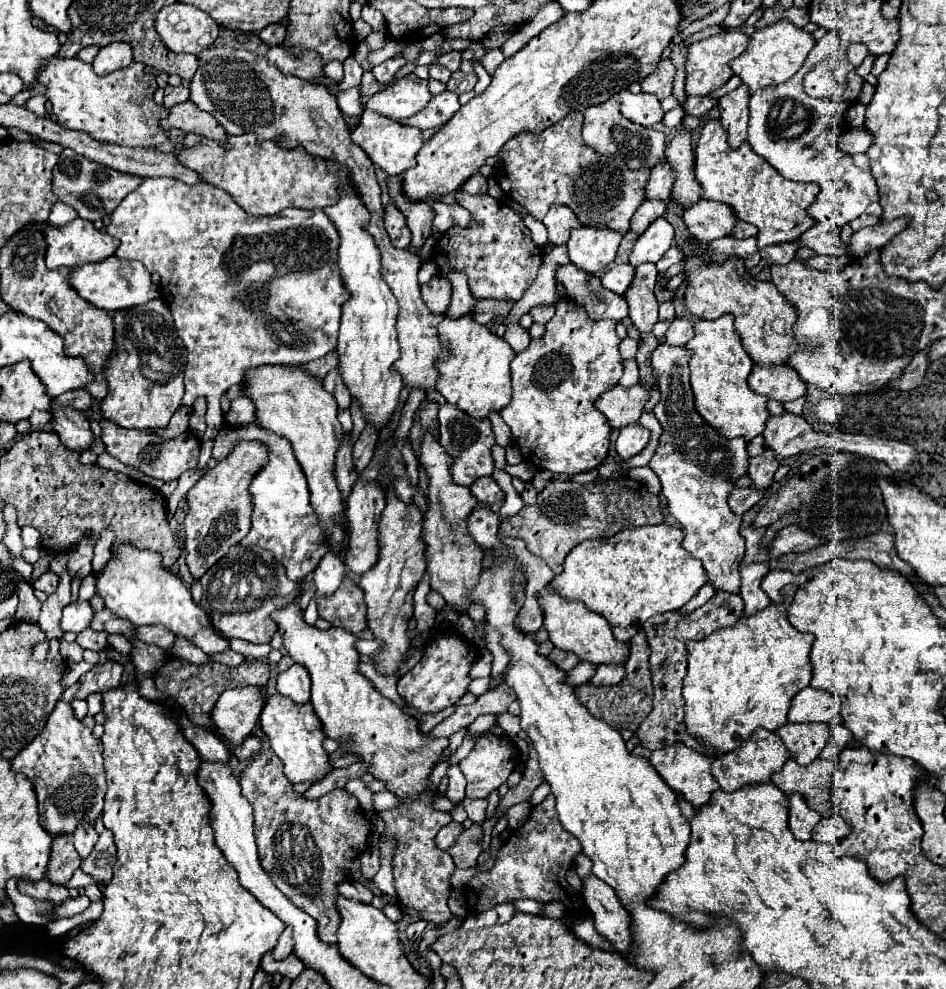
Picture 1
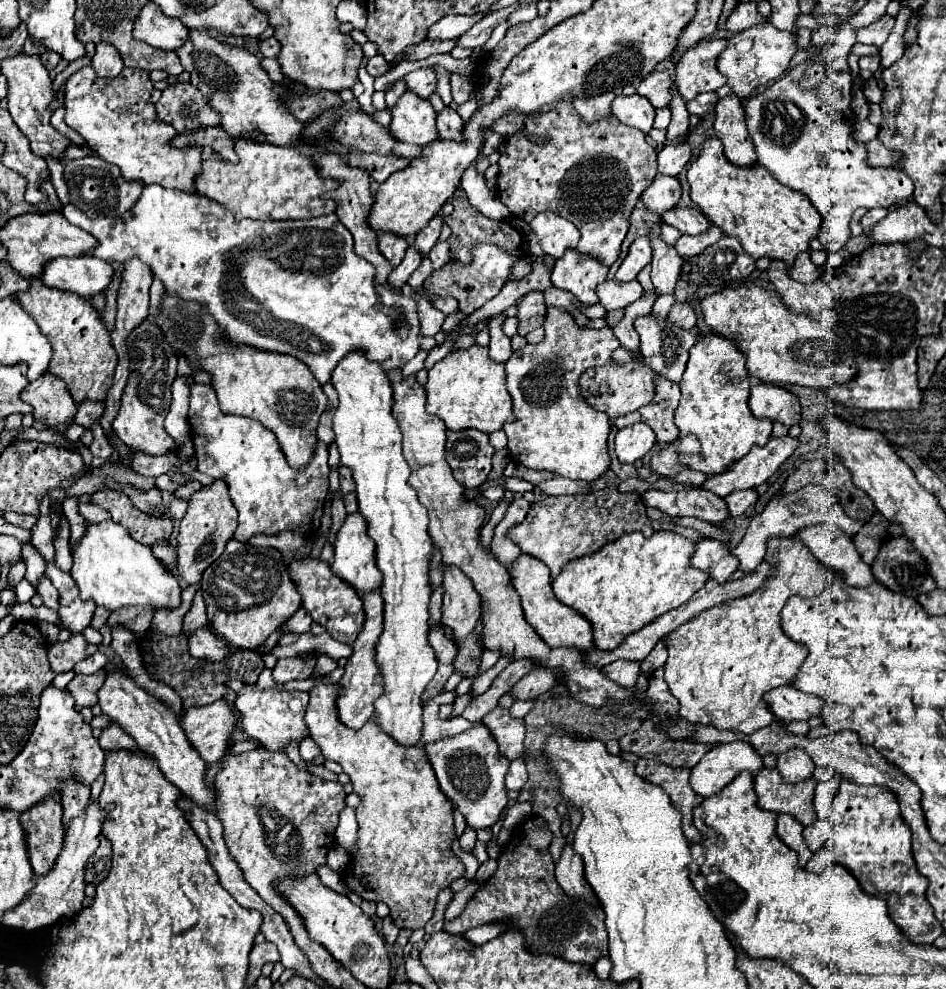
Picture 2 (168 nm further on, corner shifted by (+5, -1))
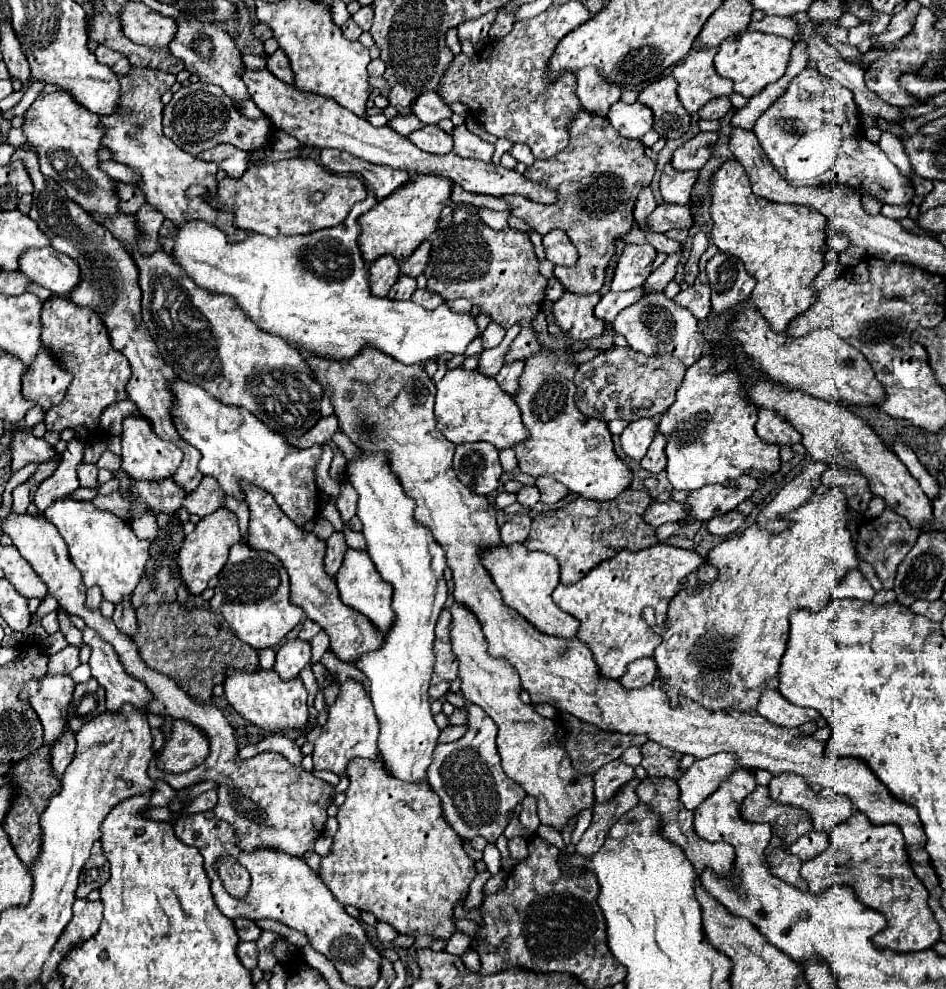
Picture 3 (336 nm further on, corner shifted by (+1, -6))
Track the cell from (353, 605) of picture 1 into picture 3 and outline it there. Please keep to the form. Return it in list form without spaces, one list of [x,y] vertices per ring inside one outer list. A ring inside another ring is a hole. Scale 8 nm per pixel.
[[[241,484],[241,492],[245,492],[245,502],[251,512],[249,530],[247,530],[247,546],[255,550],[271,552],[281,560],[291,582],[291,594],[289,594],[291,604],[303,608],[307,618],[311,618],[323,628],[323,632],[329,636],[329,650],[343,662],[355,662],[361,658],[361,654],[377,650],[383,644],[385,636],[381,636],[363,614],[357,614],[353,608],[341,602],[335,580],[323,568],[325,540],[293,524],[275,504],[269,492],[253,484]]]

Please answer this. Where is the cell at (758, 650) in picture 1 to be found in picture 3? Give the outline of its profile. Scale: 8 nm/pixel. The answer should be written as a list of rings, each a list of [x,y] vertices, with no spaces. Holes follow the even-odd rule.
[[[829,488],[827,494],[815,494],[811,500],[807,500],[807,504],[795,508],[793,512],[789,512],[785,516],[785,520],[789,520],[789,526],[781,532],[769,532],[765,530],[761,524],[753,524],[749,528],[745,528],[741,534],[717,544],[709,554],[707,554],[707,564],[715,566],[719,570],[719,576],[713,584],[701,584],[697,580],[697,576],[689,574],[685,580],[683,580],[683,588],[681,592],[671,600],[669,604],[669,616],[667,616],[667,622],[665,622],[665,628],[661,630],[661,644],[657,646],[655,650],[655,662],[657,662],[657,676],[665,682],[665,690],[669,694],[669,698],[673,700],[673,706],[679,704],[677,700],[677,694],[683,694],[695,702],[699,702],[701,706],[705,706],[707,710],[741,710],[741,712],[753,712],[759,704],[759,696],[761,692],[771,684],[771,688],[777,688],[777,674],[779,674],[779,664],[781,664],[781,658],[783,658],[783,652],[787,648],[787,638],[789,638],[789,614],[793,610],[801,610],[801,608],[807,608],[807,610],[821,610],[829,598],[831,598],[831,592],[833,588],[837,586],[837,582],[853,568],[859,568],[859,560],[857,560],[857,554],[855,554],[855,544],[853,544],[853,538],[851,538],[851,530],[849,530],[849,520],[847,520],[847,500],[845,500],[845,494],[841,492],[841,488]],[[685,588],[697,588],[697,592],[687,592]],[[691,684],[691,686],[689,686]]]

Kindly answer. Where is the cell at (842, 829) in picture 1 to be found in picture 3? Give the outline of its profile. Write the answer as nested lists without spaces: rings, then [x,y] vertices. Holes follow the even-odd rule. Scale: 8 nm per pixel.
[[[807,832],[793,846],[789,846],[787,852],[799,856],[805,862],[805,860],[815,858],[817,854],[821,854],[827,848],[827,844],[829,844],[829,834],[827,832]]]

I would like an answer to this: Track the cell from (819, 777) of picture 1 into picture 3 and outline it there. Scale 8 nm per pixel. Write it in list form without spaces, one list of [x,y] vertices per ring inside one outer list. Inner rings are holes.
[[[757,786],[741,804],[741,816],[747,822],[767,822],[773,834],[783,840],[783,846],[791,846],[797,838],[811,832],[809,814],[801,808],[785,806],[769,798],[765,786]]]

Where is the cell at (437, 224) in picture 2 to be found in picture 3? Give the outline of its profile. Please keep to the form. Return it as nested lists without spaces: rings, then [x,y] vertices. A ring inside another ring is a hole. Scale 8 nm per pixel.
[[[425,240],[403,264],[401,264],[401,276],[411,276],[417,278],[419,274],[423,274],[425,266],[427,266],[427,258],[429,258],[429,250],[431,250],[431,242]]]

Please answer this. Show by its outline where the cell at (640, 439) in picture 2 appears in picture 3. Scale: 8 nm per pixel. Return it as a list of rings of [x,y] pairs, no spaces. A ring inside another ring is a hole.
[[[651,418],[635,420],[621,432],[621,448],[631,460],[639,462],[645,456],[649,444],[653,442],[655,432],[657,432],[657,426]]]

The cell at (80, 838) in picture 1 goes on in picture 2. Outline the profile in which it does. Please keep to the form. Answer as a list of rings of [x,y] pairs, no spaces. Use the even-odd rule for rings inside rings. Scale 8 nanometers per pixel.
[[[69,779],[63,785],[63,793],[61,793],[61,803],[63,803],[63,825],[69,825],[75,817],[85,815],[85,807],[89,805],[91,793],[85,785],[73,783],[73,779]]]

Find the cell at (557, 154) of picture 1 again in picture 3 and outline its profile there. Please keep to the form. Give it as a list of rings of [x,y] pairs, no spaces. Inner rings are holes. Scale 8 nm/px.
[[[591,112],[575,116],[569,124],[569,134],[569,146],[563,152],[549,160],[535,160],[533,166],[525,170],[525,178],[555,188],[559,200],[553,206],[541,206],[521,196],[505,196],[505,200],[513,206],[511,214],[525,220],[541,236],[555,228],[571,236],[579,260],[571,268],[559,270],[559,266],[555,266],[553,274],[565,292],[587,296],[601,290],[605,268],[615,254],[615,242],[633,228],[635,200],[639,190],[653,180],[655,162],[645,156],[645,148],[639,140],[623,138],[613,130],[607,118]]]

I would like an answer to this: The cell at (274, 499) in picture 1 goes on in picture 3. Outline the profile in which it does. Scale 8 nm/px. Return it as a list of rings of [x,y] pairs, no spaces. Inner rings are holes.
[[[175,378],[169,384],[175,402],[171,406],[173,424],[179,436],[201,452],[199,468],[219,480],[221,488],[243,502],[243,492],[239,480],[251,482],[275,498],[277,506],[291,518],[297,526],[313,520],[319,508],[319,490],[315,486],[315,462],[321,456],[321,446],[311,446],[305,450],[291,448],[279,432],[269,430],[257,416],[245,408],[233,408],[221,404],[215,396],[209,396],[201,386],[189,384]]]

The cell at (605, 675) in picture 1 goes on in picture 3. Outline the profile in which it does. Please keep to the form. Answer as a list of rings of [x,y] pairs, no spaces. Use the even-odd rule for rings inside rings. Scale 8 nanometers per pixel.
[[[641,658],[633,664],[629,664],[627,674],[619,680],[625,688],[641,688],[655,680],[655,660],[653,658]]]

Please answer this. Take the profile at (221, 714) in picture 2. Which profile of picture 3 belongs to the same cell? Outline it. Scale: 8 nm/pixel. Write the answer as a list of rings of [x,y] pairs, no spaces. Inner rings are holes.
[[[175,720],[167,736],[167,742],[159,752],[157,768],[169,774],[181,774],[203,764],[207,756],[209,756],[207,736],[189,722]]]

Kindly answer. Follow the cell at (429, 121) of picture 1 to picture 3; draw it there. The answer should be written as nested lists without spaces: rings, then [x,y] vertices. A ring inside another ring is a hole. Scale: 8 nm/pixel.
[[[457,126],[453,130],[453,140],[455,148],[453,152],[461,158],[477,158],[483,162],[491,162],[493,158],[493,144],[483,142],[479,136],[471,134],[465,126]]]

